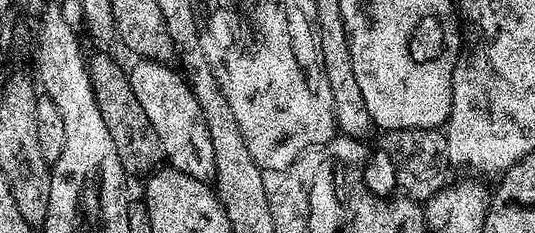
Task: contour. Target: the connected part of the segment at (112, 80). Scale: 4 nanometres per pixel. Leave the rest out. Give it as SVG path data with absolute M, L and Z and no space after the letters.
M89 58L88 74L91 76L91 87L95 93L95 102L106 122L106 129L114 141L115 150L118 152L120 169L127 176L149 176L158 169L166 159L165 148L158 138L158 133L150 119L146 116L137 96L129 85L127 72L112 59Z

